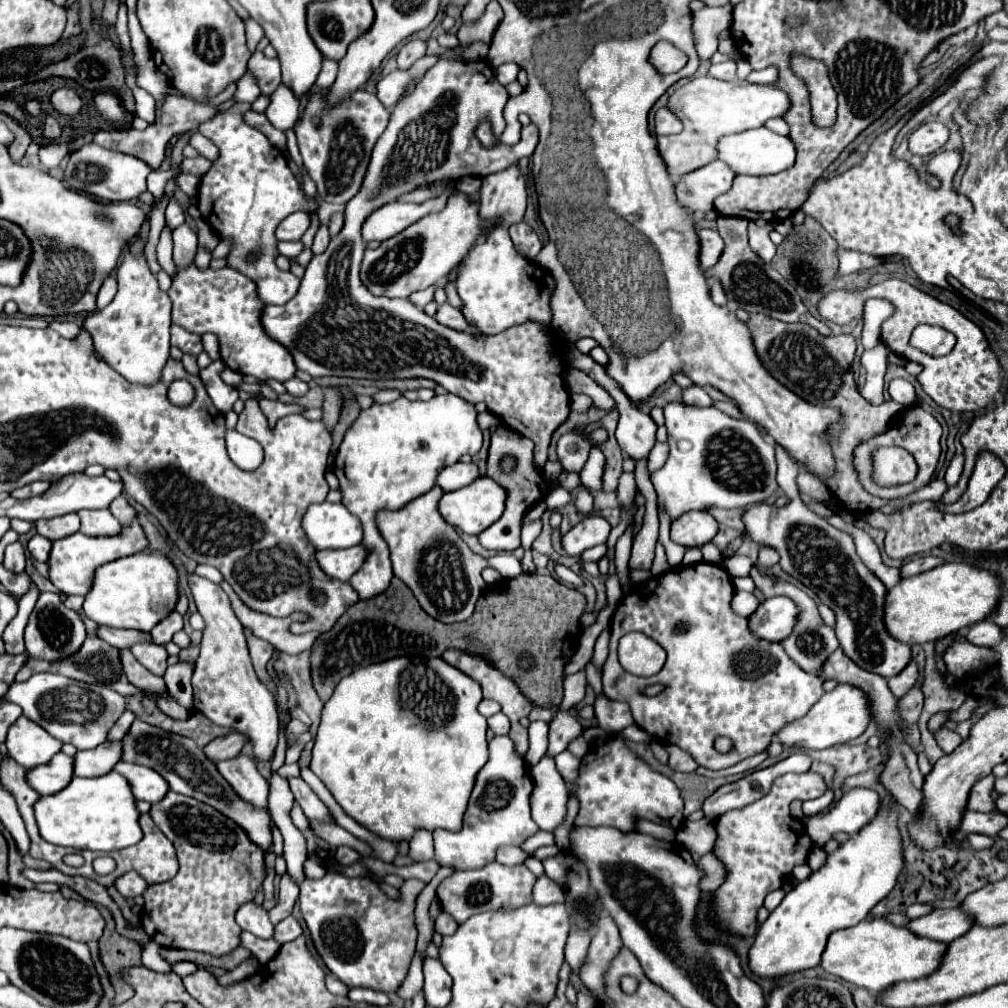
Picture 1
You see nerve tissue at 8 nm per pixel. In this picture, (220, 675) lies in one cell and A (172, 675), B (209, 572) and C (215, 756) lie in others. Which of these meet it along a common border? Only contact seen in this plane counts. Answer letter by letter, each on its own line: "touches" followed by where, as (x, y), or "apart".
A: touches (192, 688)
B: touches (207, 578)
C: touches (239, 732)

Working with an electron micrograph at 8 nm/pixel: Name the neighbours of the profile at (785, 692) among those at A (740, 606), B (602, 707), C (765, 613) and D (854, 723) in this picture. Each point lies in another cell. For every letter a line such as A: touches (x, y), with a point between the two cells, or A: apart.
A: touches (732, 608)
B: touches (631, 714)
C: touches (759, 637)
D: touches (797, 718)

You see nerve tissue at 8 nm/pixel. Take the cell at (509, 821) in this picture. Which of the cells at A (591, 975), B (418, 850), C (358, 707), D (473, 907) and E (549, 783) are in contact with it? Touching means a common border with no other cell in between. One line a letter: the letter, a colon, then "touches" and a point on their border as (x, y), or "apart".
A: apart
B: touches (433, 844)
C: touches (469, 796)
D: touches (474, 869)
E: touches (529, 799)

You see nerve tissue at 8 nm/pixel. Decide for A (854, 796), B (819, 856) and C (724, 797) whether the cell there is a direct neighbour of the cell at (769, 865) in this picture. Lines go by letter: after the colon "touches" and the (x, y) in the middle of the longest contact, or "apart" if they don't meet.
A: touches (807, 833)
B: touches (809, 855)
C: touches (765, 795)

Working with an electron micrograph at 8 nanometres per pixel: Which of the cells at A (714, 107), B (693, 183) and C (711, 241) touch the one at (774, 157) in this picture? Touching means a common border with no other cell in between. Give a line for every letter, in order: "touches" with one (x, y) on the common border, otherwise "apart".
A: touches (733, 133)
B: touches (726, 165)
C: apart

